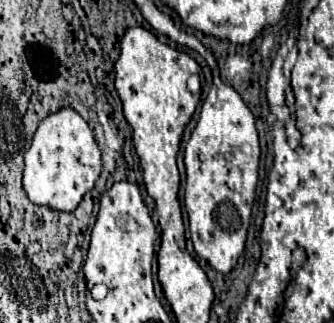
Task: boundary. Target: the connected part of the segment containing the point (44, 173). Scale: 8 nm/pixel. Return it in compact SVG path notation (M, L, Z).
M64 108L56 114L50 114L48 118L44 118L40 122L40 126L32 138L32 146L24 154L24 162L26 162L26 166L24 166L22 184L24 184L28 198L34 204L46 206L46 208L56 210L56 212L74 212L76 206L82 202L84 194L94 188L94 184L100 176L100 170L102 170L102 158L100 158L100 150L96 146L94 134L88 128L86 120L78 112L74 112L72 108Z

